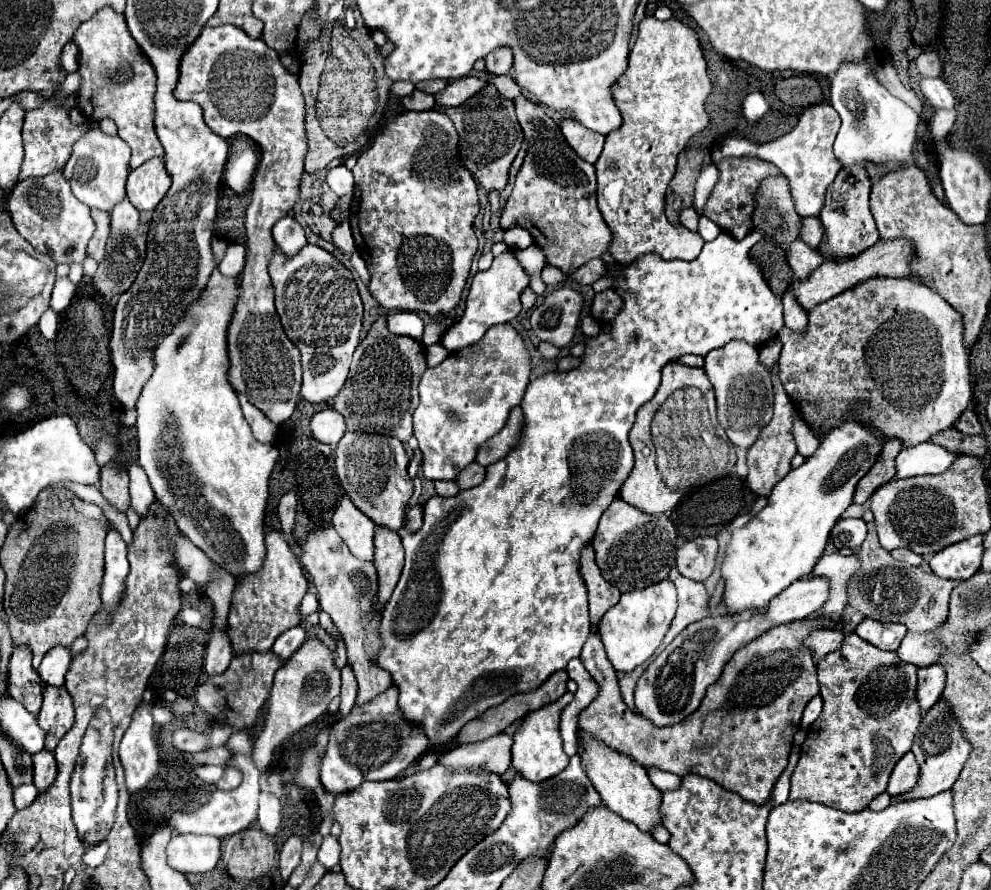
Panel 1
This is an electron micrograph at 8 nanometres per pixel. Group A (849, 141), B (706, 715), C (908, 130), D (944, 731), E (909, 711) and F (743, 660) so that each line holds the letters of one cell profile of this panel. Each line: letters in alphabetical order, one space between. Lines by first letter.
A C
B F
D
E

